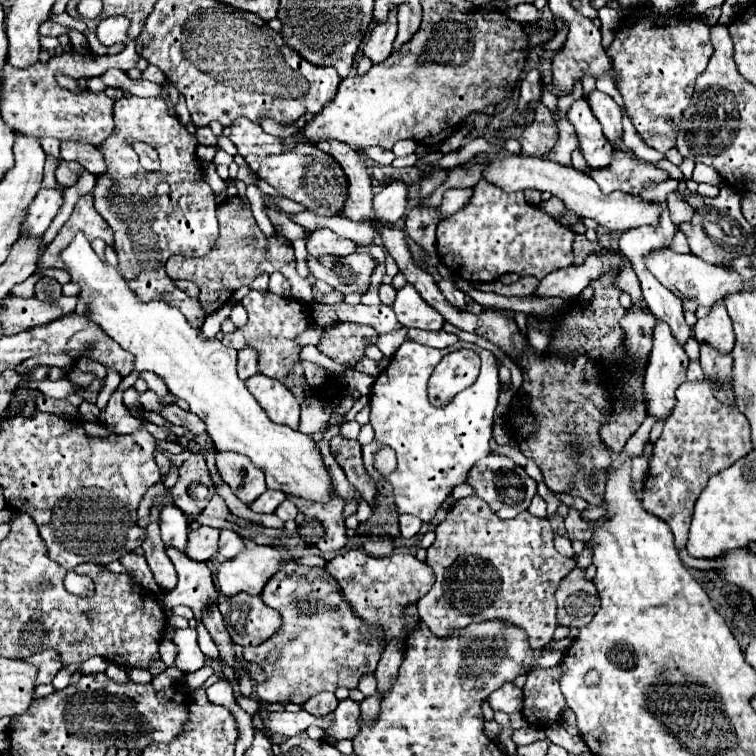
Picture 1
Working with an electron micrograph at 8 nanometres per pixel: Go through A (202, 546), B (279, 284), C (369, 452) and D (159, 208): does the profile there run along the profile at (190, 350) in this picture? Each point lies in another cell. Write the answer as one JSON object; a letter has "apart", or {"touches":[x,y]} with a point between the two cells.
{"A":"apart","B":"apart","C":"apart","D":{"touches":[156,299]}}

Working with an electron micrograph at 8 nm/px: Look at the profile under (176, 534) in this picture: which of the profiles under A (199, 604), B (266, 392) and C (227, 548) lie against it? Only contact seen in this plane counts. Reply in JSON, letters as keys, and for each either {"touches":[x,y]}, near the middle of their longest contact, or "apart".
{"A":{"touches":[176,548]},"B":"apart","C":"apart"}

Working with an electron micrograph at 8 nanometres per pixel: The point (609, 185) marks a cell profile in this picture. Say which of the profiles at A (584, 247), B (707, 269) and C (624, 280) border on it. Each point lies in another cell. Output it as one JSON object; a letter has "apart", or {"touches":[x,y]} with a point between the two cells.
{"A":"apart","B":"apart","C":"apart"}

